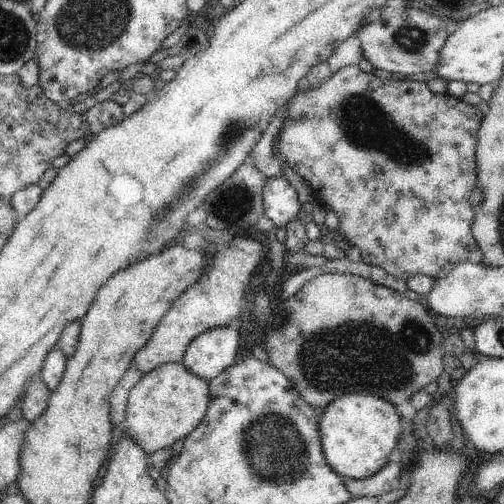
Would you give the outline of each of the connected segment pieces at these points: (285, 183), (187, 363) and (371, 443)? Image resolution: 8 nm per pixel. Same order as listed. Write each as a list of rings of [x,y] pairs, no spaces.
[[[284,175],[266,177],[263,188],[265,216],[268,216],[276,227],[286,226],[291,218],[298,217],[301,210],[298,196],[296,188]]]
[[[234,325],[203,332],[189,344],[181,363],[197,377],[214,380],[235,363],[239,338],[240,333]]]
[[[370,393],[348,394],[335,399],[326,410],[319,413],[319,431],[323,440],[323,453],[328,464],[345,479],[360,479],[374,476],[380,472],[392,451],[396,450],[399,444],[400,416],[396,413],[396,407],[382,397],[371,395]]]

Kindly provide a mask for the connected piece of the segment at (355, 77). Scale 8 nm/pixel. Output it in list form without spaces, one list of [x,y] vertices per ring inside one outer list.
[[[348,65],[338,69],[324,84],[295,93],[293,103],[284,112],[280,123],[276,146],[286,162],[310,185],[313,199],[335,212],[340,221],[340,234],[351,246],[360,248],[364,263],[383,268],[399,279],[408,279],[416,274],[435,277],[442,269],[474,259],[478,254],[479,248],[471,231],[475,208],[470,205],[470,194],[478,185],[477,134],[484,118],[477,107],[448,92],[433,93],[424,81],[380,79],[371,72],[362,71],[358,65]]]

